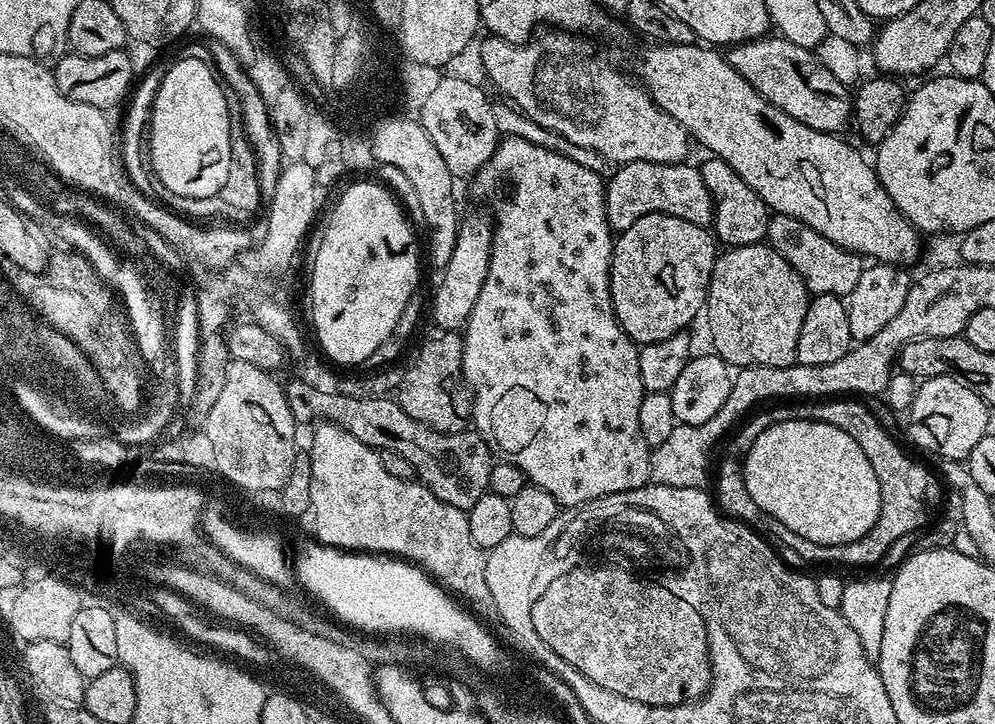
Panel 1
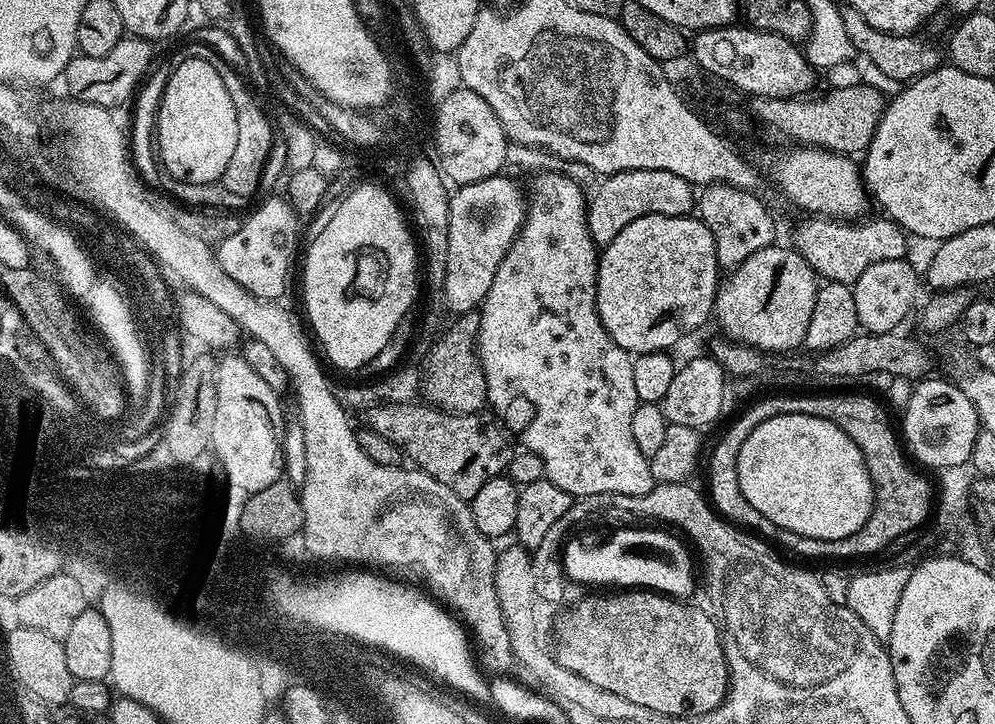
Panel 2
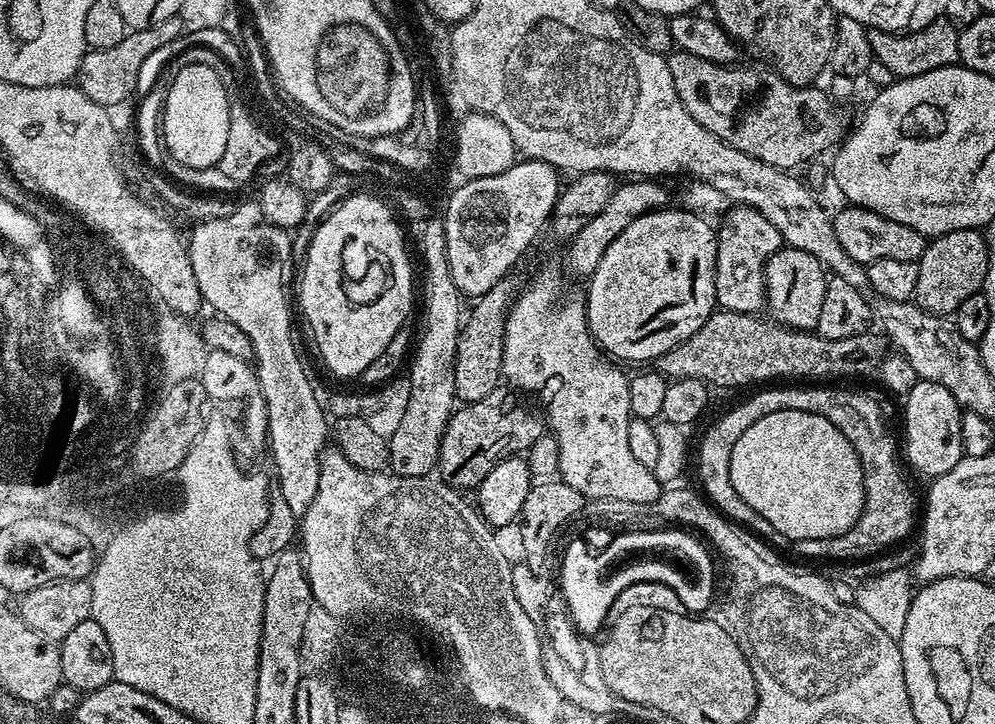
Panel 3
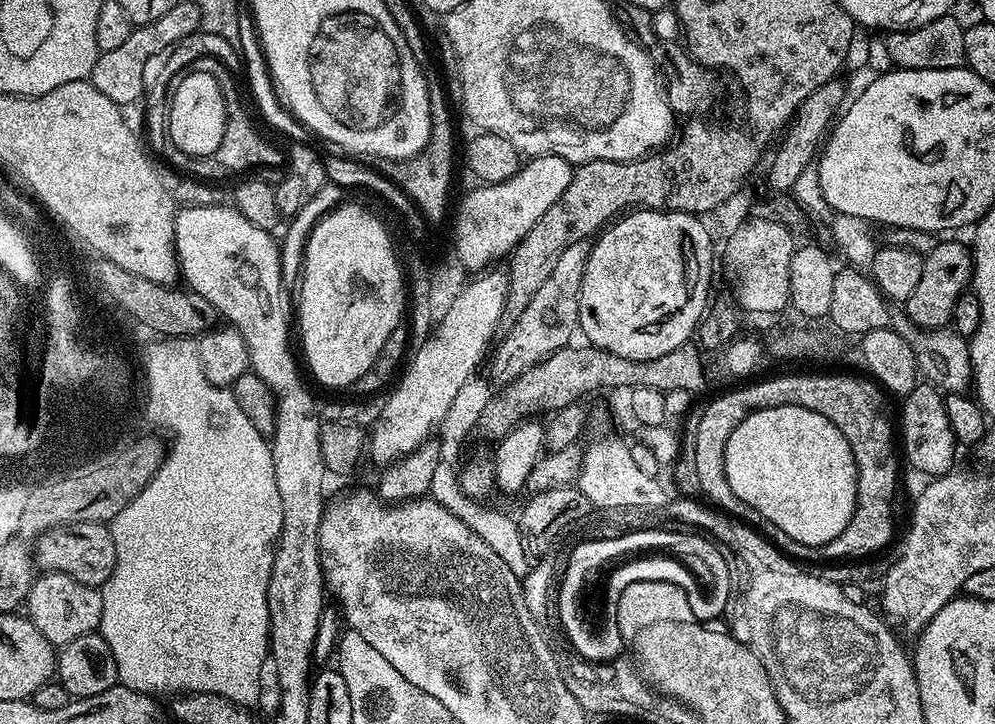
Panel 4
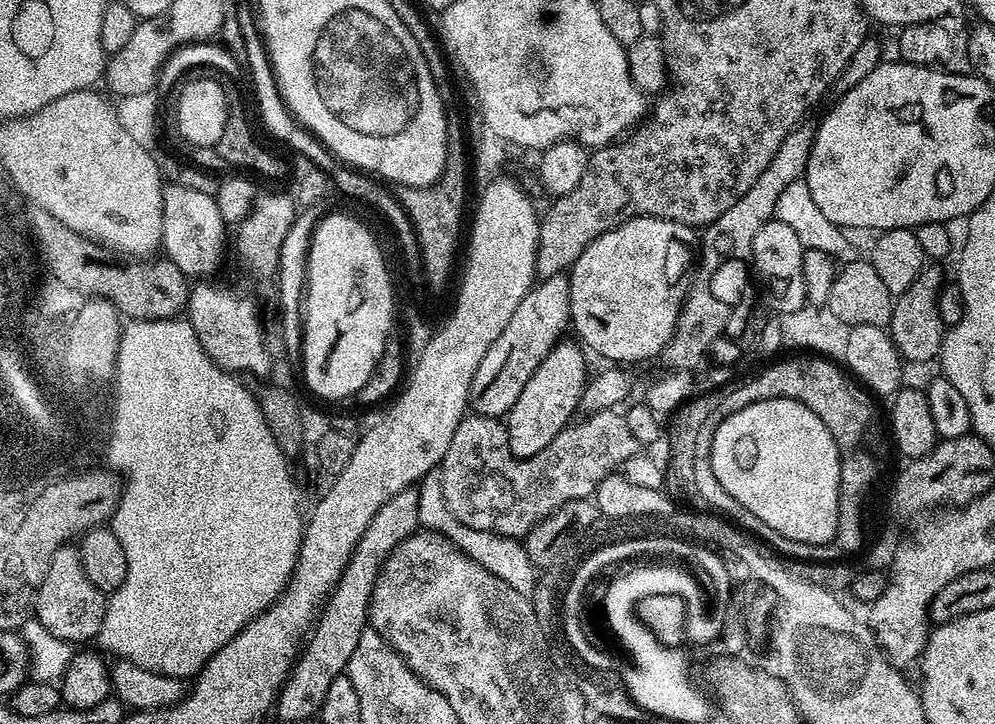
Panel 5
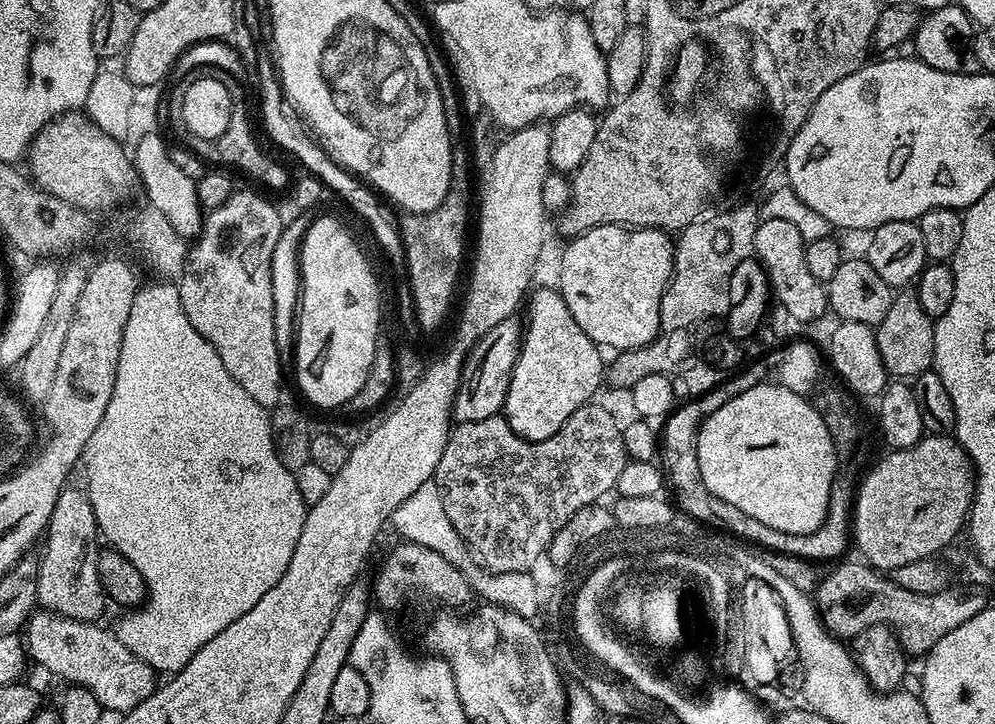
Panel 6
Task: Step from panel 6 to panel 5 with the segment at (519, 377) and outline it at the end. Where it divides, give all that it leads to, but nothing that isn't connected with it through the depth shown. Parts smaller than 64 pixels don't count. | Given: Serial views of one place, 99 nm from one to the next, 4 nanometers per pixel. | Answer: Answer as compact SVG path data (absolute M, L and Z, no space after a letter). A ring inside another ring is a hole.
M561 342L552 347L538 370L530 374L530 382L522 386L518 402L514 402L506 417L508 448L512 455L521 457L538 454L538 450L550 446L552 439L568 427L577 415L580 395L590 379L590 371L588 372L588 364L584 361L585 349L579 343L576 344Z

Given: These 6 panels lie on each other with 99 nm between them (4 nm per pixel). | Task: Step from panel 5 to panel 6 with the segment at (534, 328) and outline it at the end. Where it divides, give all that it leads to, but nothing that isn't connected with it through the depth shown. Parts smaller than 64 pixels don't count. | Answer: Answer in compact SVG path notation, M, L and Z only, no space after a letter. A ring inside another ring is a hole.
M519 319L503 320L494 326L482 339L476 343L464 365L464 373L452 403L452 419L456 424L466 422L482 422L482 418L499 416L504 411L506 394L510 386L512 368L520 353L522 339L522 324Z

